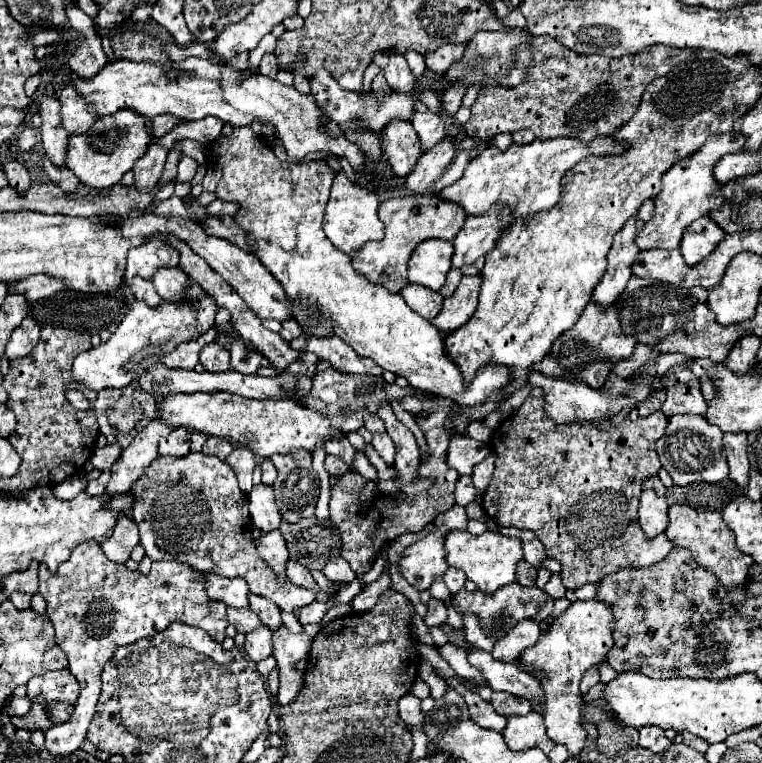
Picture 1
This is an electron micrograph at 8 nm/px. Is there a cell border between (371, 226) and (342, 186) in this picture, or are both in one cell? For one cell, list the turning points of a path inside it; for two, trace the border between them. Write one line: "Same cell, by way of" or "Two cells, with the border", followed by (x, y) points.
Same cell, by way of (358, 204)

